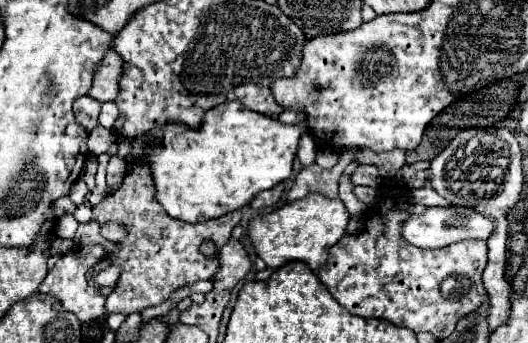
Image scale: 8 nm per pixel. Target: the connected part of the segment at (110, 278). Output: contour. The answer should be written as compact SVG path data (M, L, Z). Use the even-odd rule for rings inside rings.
M111 265L102 271L93 275L93 283L98 287L111 287L117 282L121 273L121 268L117 265Z

